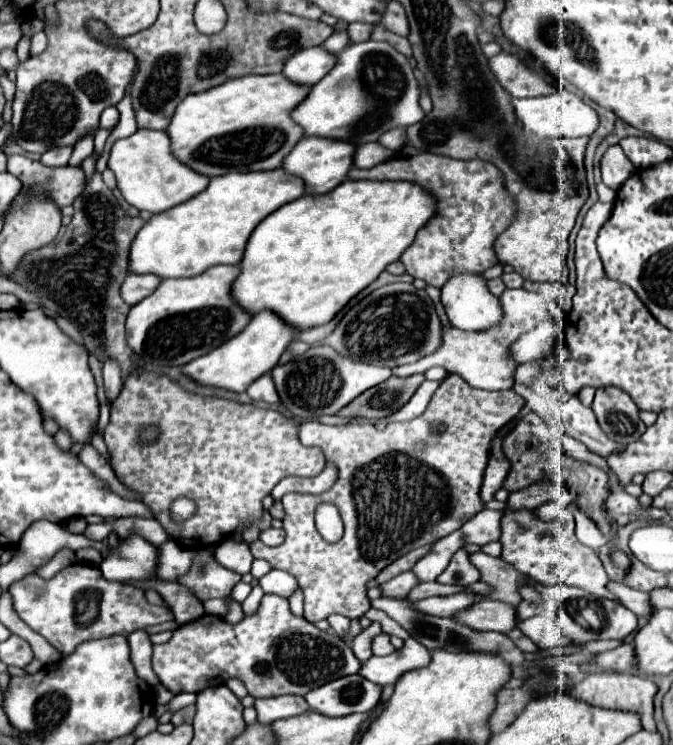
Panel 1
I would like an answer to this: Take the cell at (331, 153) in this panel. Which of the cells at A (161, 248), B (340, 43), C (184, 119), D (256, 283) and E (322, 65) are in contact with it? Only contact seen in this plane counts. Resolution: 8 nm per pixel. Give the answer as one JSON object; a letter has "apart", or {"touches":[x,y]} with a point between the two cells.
{"A":{"touches":[295,177]},"B":"apart","C":{"touches":[290,151]},"D":{"touches":[327,192]},"E":"apart"}

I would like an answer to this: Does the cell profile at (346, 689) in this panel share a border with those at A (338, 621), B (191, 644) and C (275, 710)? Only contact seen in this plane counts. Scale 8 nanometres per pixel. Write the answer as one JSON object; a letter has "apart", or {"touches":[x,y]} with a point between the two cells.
{"A":"apart","B":{"touches":[330,681]},"C":{"touches":[307,702]}}

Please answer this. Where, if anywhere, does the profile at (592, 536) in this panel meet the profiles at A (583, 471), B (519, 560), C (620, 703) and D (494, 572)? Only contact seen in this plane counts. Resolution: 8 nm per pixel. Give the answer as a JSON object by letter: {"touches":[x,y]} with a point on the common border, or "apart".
{"A":{"touches":[593,521]},"B":{"touches":[577,536]},"C":"apart","D":"apart"}

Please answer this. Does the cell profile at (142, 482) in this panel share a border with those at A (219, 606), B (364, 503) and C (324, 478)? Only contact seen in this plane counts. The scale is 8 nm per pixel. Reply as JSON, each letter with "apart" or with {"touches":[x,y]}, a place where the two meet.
{"A":"apart","B":{"touches":[310,445]},"C":{"touches":[298,476]}}

